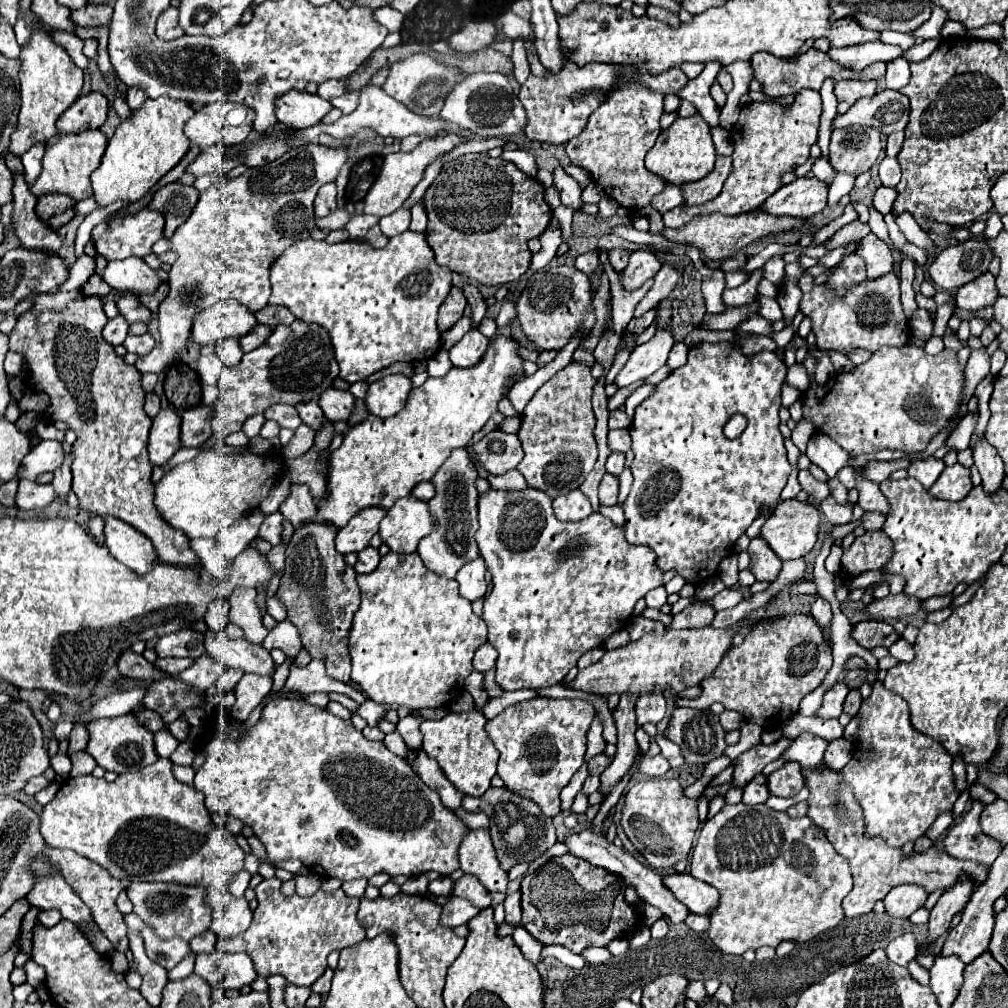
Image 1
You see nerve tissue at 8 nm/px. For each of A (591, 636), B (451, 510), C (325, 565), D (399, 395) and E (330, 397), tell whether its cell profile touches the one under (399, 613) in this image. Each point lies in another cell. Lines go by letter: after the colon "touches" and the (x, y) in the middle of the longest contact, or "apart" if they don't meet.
A: touches (486, 627)
B: touches (430, 569)
C: touches (350, 627)
D: apart
E: apart

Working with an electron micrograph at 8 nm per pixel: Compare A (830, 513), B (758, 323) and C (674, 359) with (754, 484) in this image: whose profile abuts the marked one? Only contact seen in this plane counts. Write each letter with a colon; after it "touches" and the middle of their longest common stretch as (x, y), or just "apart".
A: apart
B: touches (747, 332)
C: touches (685, 362)

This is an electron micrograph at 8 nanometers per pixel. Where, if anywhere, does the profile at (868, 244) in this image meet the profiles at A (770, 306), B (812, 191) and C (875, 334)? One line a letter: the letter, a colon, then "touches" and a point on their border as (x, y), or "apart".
A: apart
B: apart
C: touches (879, 276)

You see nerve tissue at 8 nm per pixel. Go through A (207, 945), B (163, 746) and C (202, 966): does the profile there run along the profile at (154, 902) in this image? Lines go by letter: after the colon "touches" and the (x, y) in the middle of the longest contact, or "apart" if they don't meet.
A: touches (200, 935)
B: apart
C: apart

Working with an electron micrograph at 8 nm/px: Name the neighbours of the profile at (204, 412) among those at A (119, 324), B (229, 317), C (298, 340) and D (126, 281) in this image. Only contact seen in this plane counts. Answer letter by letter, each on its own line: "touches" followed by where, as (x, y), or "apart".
A: apart
B: apart
C: touches (212, 421)
D: apart

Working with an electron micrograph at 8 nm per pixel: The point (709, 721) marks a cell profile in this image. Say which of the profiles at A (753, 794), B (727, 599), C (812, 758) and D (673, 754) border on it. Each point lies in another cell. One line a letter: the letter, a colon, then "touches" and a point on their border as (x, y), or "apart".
A: apart
B: apart
C: apart
D: touches (678, 746)

